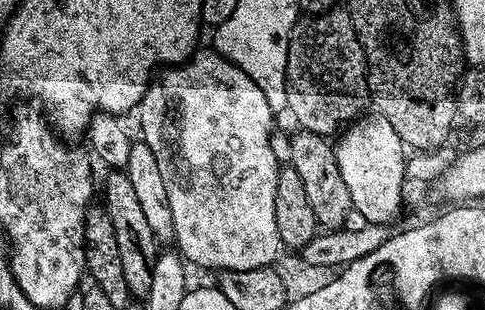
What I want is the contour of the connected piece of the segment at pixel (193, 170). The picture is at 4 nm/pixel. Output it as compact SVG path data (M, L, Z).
M214 50L196 51L191 59L178 65L167 66L152 79L147 93L141 98L137 109L139 115L139 128L143 131L142 143L153 150L157 157L157 167L161 170L161 178L165 178L165 190L169 194L169 210L173 210L173 230L175 231L174 243L177 251L188 265L196 264L199 268L215 268L219 272L236 272L237 270L257 270L274 265L275 259L281 253L279 235L277 234L277 218L273 214L273 198L277 194L277 178L281 165L273 156L270 146L270 134L273 129L273 113L269 102L265 102L265 94L261 94L261 86L249 78L233 62Z

